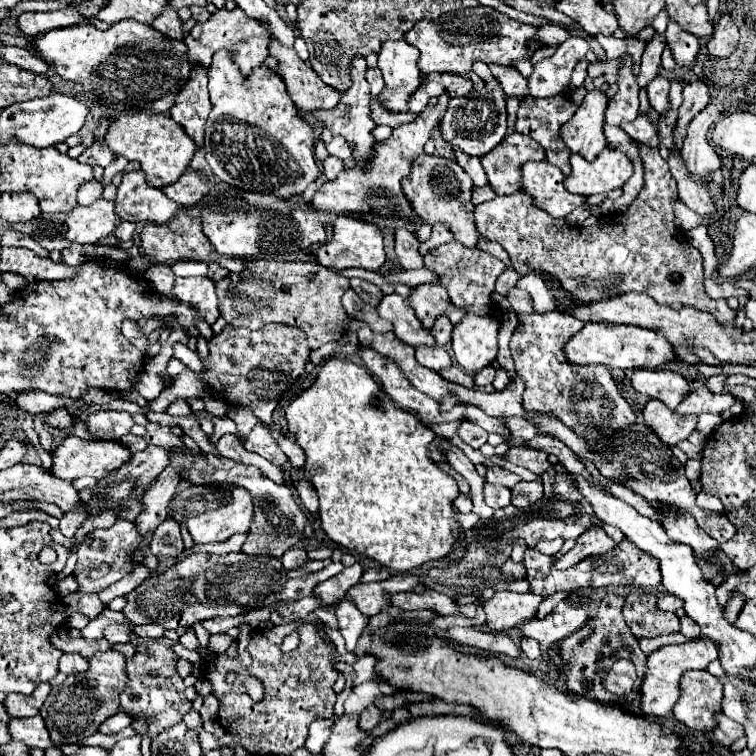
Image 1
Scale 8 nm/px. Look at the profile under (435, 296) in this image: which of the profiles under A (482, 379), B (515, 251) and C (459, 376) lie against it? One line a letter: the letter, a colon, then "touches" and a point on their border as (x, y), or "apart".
A: apart
B: apart
C: apart

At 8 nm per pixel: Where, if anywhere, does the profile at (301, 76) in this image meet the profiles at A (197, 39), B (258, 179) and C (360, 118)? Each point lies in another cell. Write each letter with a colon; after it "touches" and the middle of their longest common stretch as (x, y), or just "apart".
A: touches (268, 36)
B: touches (288, 92)
C: touches (328, 108)

